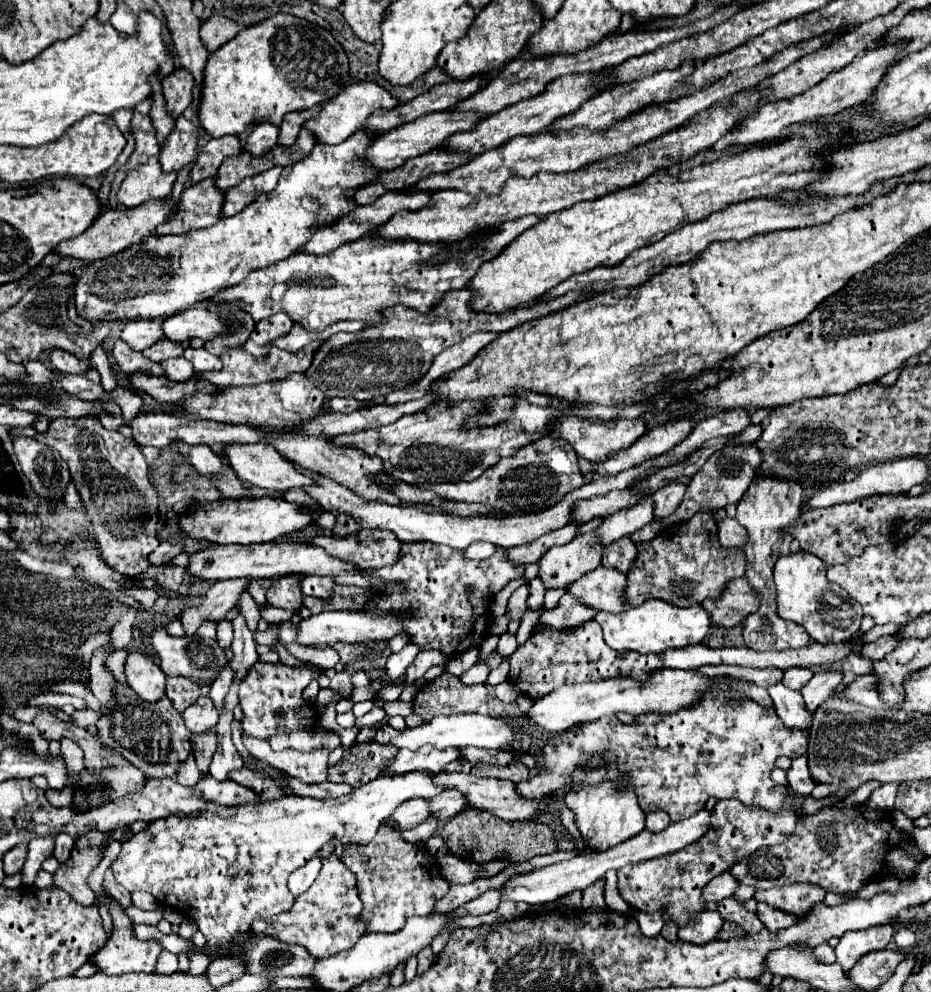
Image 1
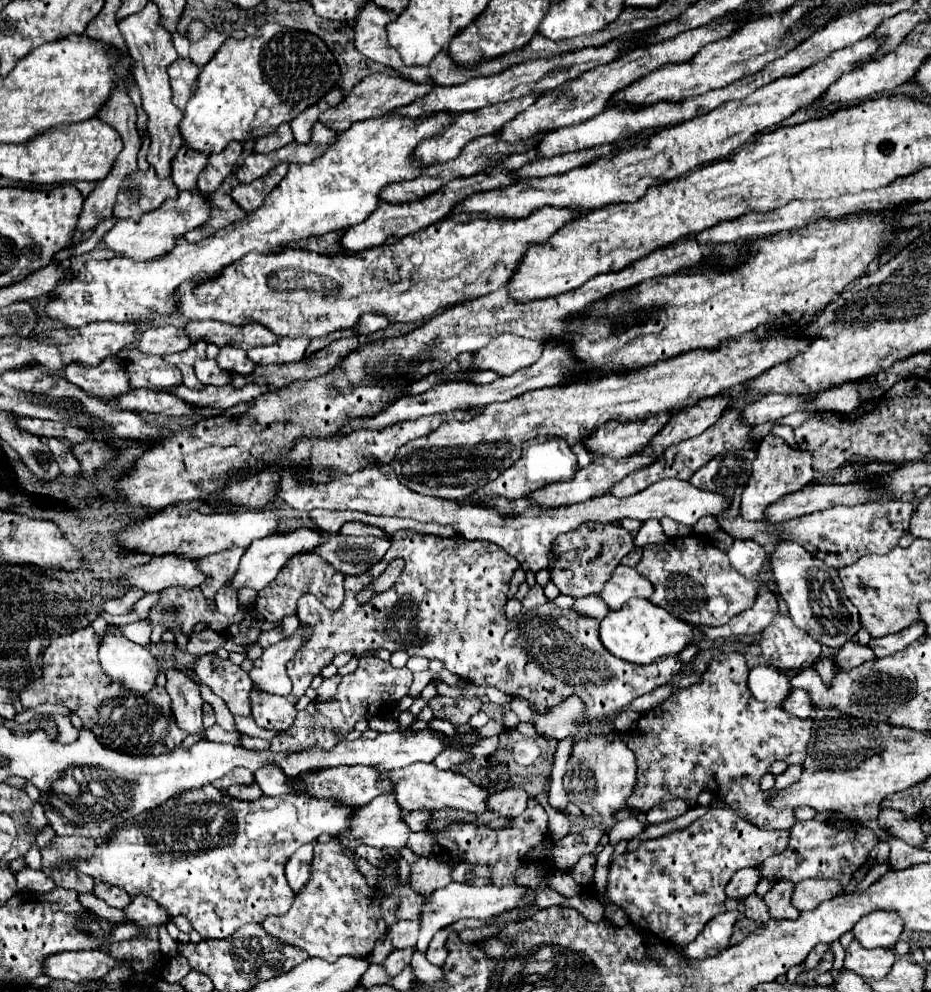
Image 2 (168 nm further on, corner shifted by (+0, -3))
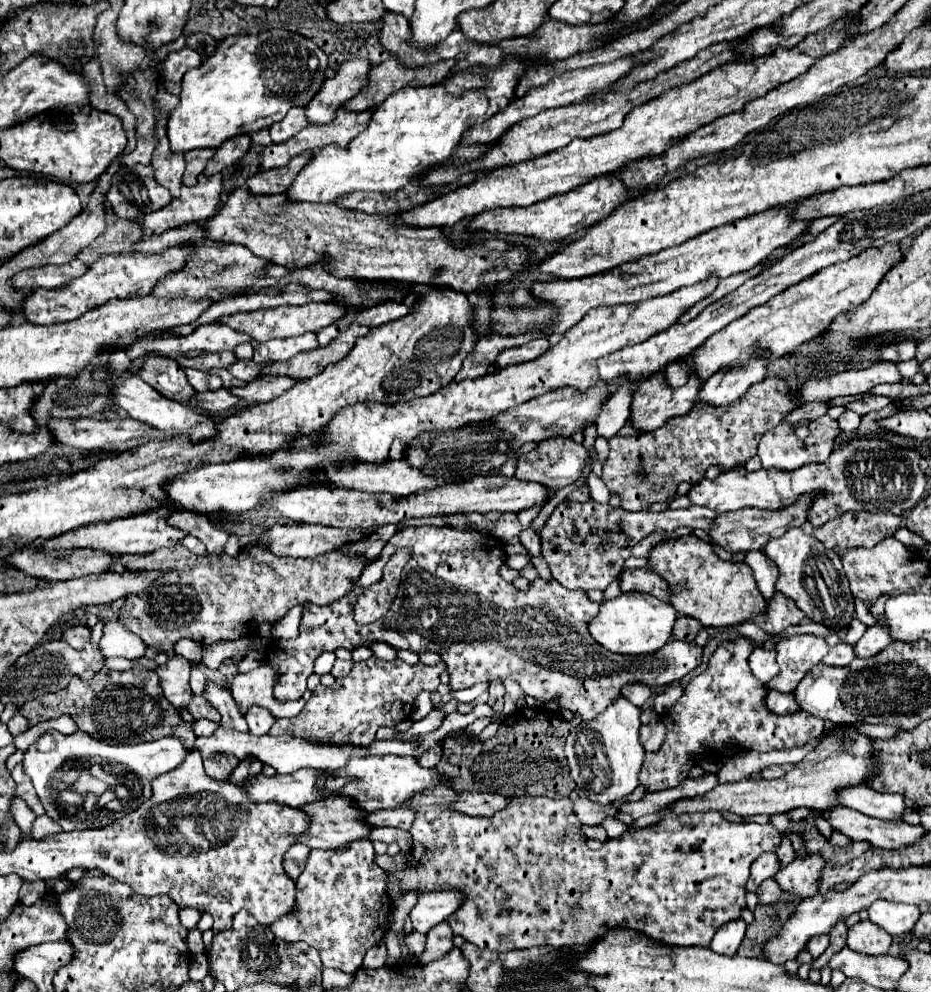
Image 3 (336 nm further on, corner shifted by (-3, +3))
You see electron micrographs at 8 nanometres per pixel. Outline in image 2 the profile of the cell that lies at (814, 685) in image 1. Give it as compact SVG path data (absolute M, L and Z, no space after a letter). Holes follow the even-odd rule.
M792 688L790 690L790 698L786 698L786 702L782 704L782 710L786 710L788 714L792 714L796 718L808 718L814 708L810 706L808 692L798 690L798 688Z

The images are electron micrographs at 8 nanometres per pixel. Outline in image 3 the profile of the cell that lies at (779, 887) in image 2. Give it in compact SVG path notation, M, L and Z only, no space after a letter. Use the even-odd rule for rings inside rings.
M809 856L805 860L797 858L789 866L779 870L775 874L775 880L783 892L801 898L811 898L817 894L817 874L823 866L825 862L819 856Z

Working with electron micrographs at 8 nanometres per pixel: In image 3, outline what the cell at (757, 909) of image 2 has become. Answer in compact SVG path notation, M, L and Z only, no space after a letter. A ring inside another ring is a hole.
M773 878L765 880L765 882L757 888L757 898L759 898L761 904L773 904L773 902L779 900L781 894L783 894L783 892L781 892L781 888L777 888L777 882L775 882Z

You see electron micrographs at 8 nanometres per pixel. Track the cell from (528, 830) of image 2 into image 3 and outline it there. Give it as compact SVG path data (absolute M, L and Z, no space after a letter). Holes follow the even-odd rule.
M517 796L513 798L513 804L509 804L509 808L503 808L501 812L497 812L491 818L473 818L473 816L465 816L461 812L451 812L449 808L421 808L417 810L417 818L413 822L411 838L413 838L413 846L411 846L411 854L413 854L413 866L407 868L405 872L399 872L397 878L401 878L403 882L403 894L409 890L419 890L419 892L429 892L433 888L465 888L465 892L469 892L469 904L465 904L465 908L461 908L461 912L455 912L447 922L453 928L453 934L463 936L467 942L479 946L479 948L489 948L495 952L511 952L511 950L523 950L523 948L531 948L531 946L577 946L577 944L589 944L595 942L601 934L605 934L609 928L615 926L629 926L637 932L643 932L645 936L653 936L665 944L673 944L673 946L709 946L715 930L729 922L739 918L741 908L745 906L745 882L749 878L749 868L753 864L753 860L757 860L757 856L761 856L763 852L775 852L779 848L781 842L781 834L771 826L771 824L751 824L751 822L743 822L743 824L735 824L735 822L727 822L719 812L691 812L691 814L671 814L665 816L663 820L659 820L657 824L651 824L647 828L629 828L625 830L625 834L617 840L607 840L603 842L601 850L589 850L585 844L585 836L581 834L581 822L577 820L575 812L573 812L573 802L571 798L561 798L561 800L551 800L547 796ZM579 904L583 908L583 914L579 916L569 916L567 910L571 906Z

